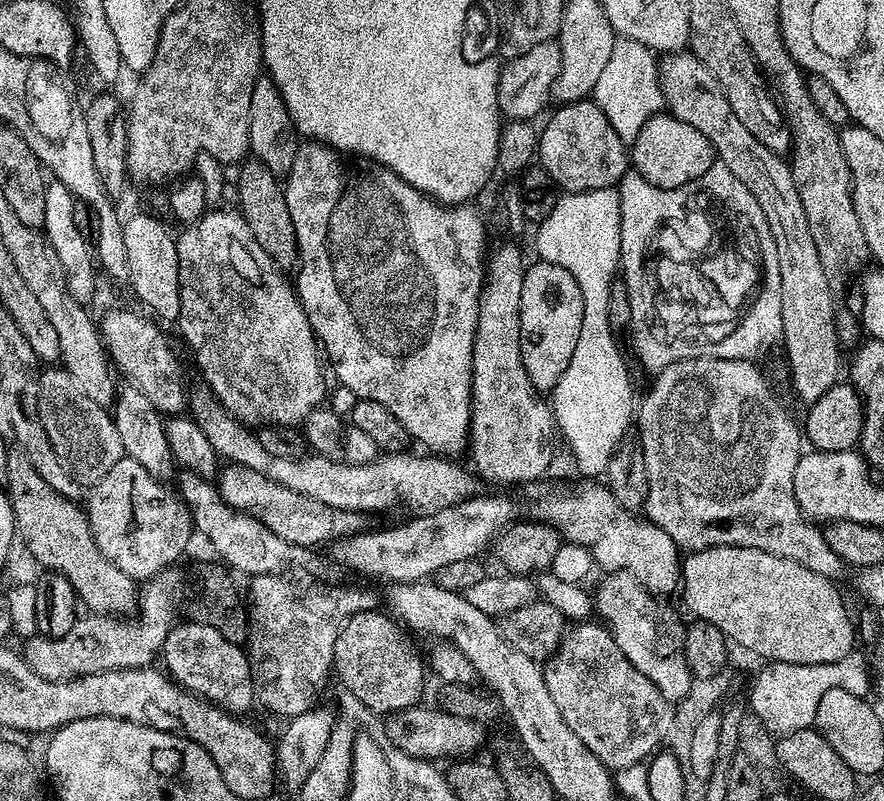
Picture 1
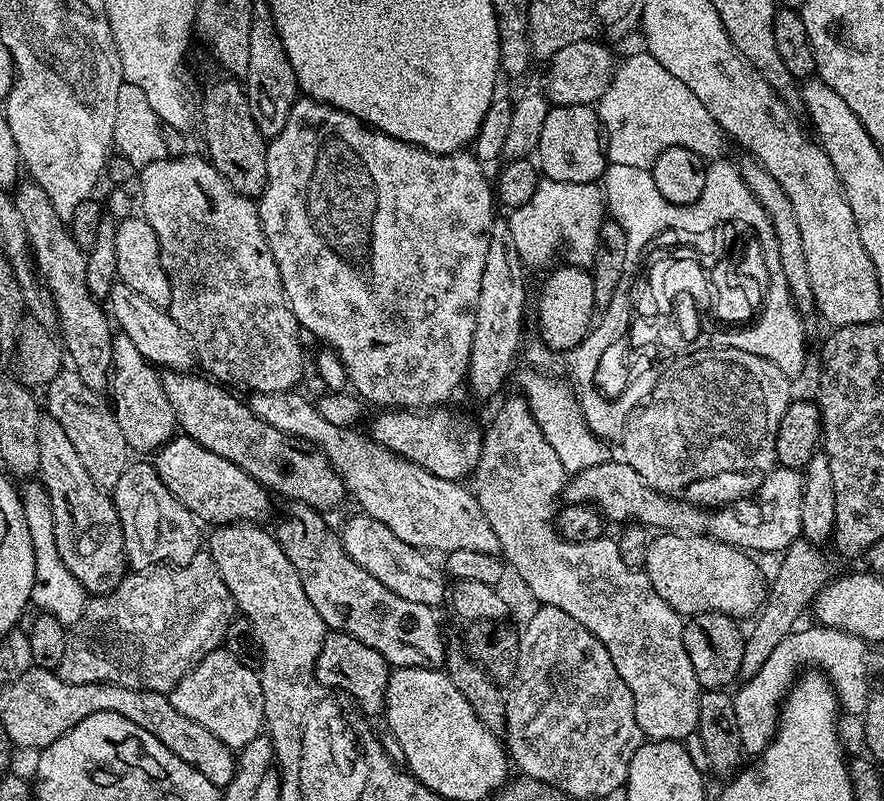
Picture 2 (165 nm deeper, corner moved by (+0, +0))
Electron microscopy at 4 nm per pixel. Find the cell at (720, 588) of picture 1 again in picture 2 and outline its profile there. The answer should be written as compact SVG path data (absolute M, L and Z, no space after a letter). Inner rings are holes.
M660 534L649 543L649 553L643 571L650 578L650 586L658 590L662 598L681 617L697 616L703 612L721 612L733 618L740 616L755 617L766 599L766 580L760 573L753 557L743 548L734 548L713 540L711 536L686 536L683 534Z

